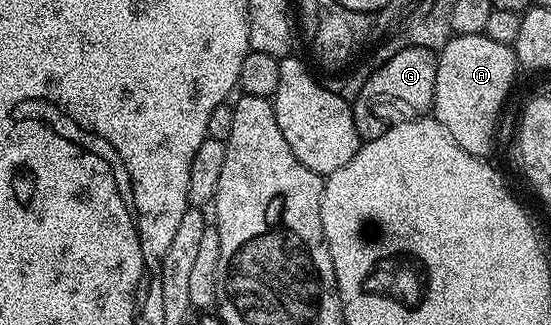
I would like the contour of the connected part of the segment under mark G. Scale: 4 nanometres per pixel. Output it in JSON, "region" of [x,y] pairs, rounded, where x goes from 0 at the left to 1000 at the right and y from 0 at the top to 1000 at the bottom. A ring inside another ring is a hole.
{"region":[[[733,148],[695,203],[673,212],[661,271],[639,305],[642,378],[659,440],[697,418],[728,375],[748,375],[782,348],[791,283],[795,166],[777,148]]]}

